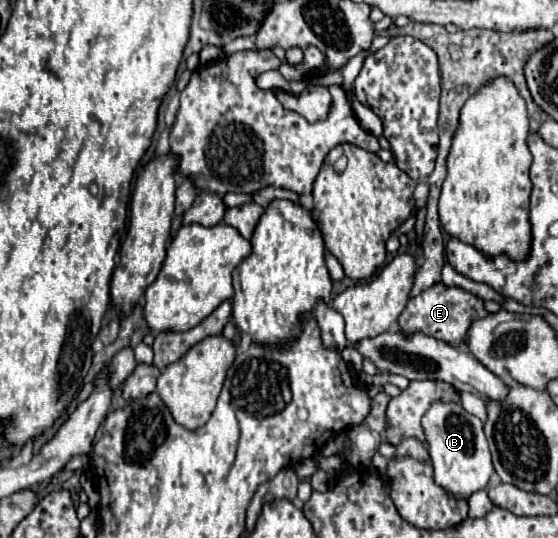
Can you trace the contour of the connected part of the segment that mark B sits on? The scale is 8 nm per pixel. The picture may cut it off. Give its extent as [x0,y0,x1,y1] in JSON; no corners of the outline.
[423,402,495,498]

